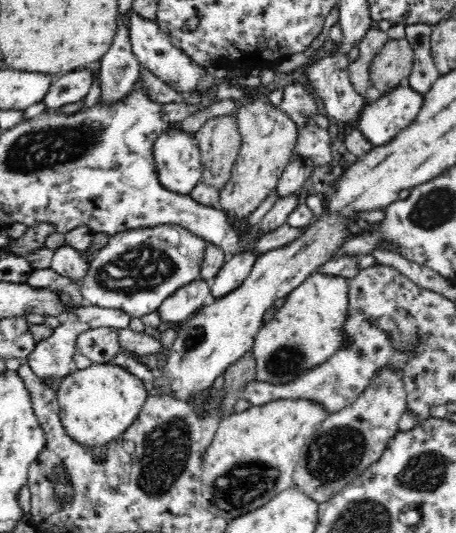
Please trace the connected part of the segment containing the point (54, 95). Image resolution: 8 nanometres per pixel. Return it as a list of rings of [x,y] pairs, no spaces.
[[[89,69],[74,70],[54,78],[43,102],[47,109],[58,110],[62,105],[74,103],[89,94],[92,74]]]

